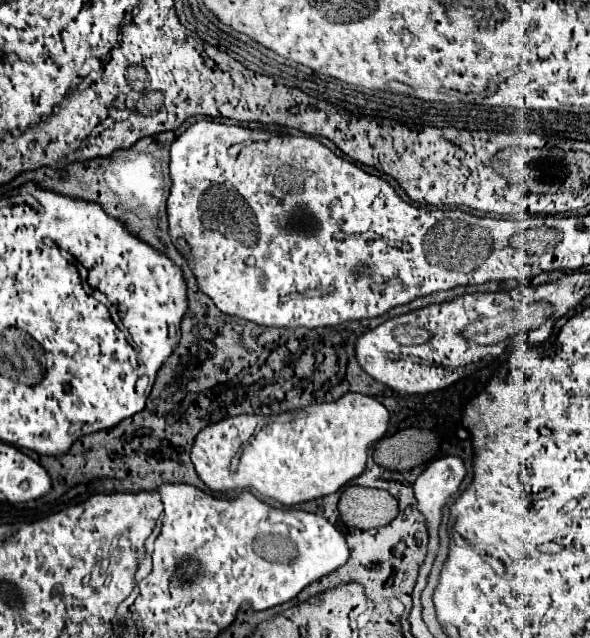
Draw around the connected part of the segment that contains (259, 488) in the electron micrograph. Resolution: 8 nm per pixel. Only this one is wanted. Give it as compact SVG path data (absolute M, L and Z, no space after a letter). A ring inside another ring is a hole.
M346 394L338 402L324 402L324 404L312 404L304 410L286 412L280 416L264 418L264 416L226 416L222 422L206 426L194 440L192 446L192 462L196 466L196 472L200 480L216 494L230 492L230 490L242 490L266 496L270 500L280 502L282 506L294 506L308 500L316 500L328 494L338 492L346 482L352 478L358 478L364 468L366 460L376 446L378 440L384 438L386 430L390 426L388 410L373 397L364 394ZM242 450L238 468L232 472L232 458L236 452Z

